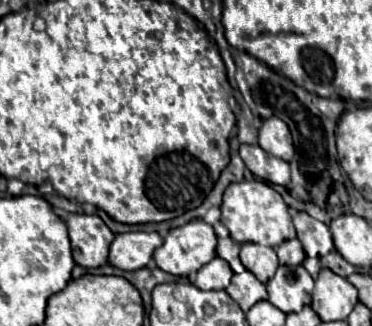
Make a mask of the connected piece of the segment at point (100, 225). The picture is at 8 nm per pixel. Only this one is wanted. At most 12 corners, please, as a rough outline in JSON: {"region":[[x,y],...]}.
{"region":[[100,216],[66,220],[74,262],[108,264],[114,234]]}

